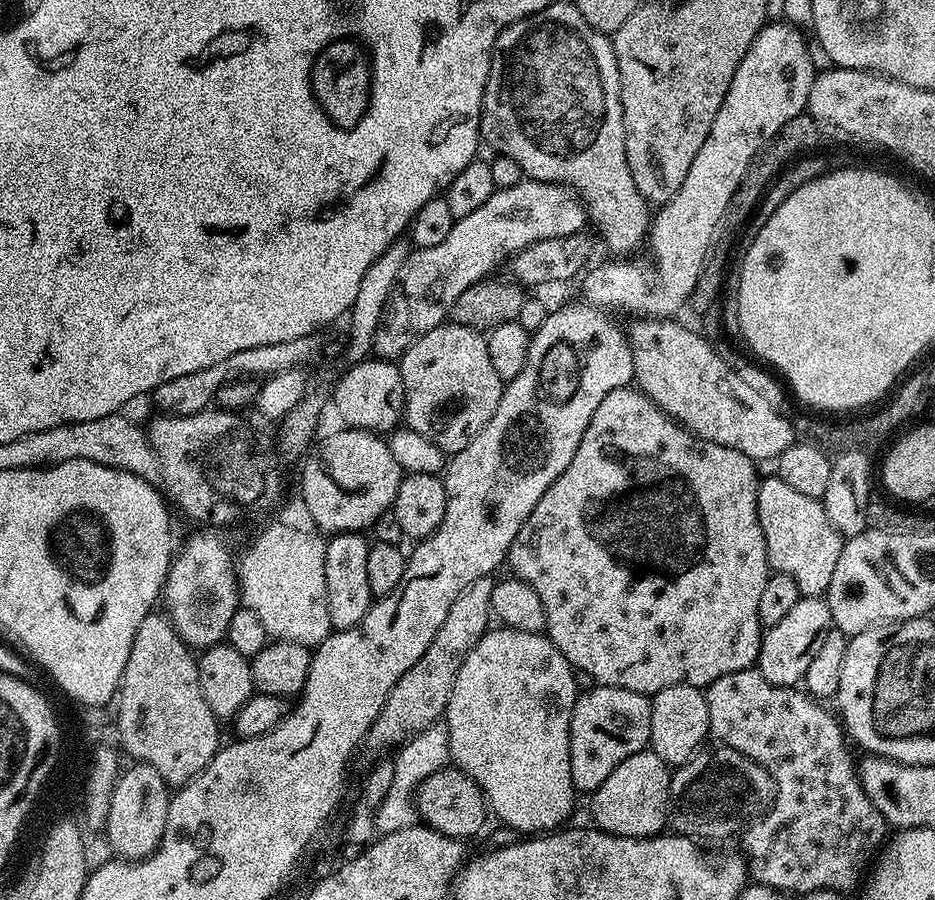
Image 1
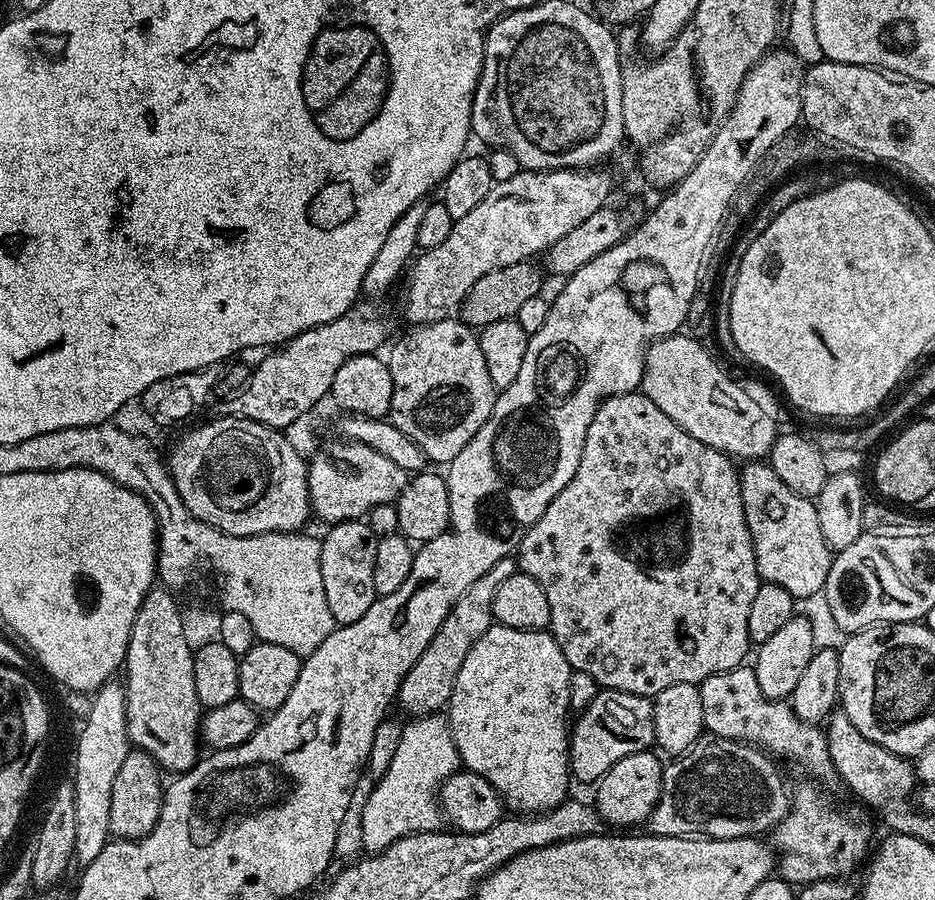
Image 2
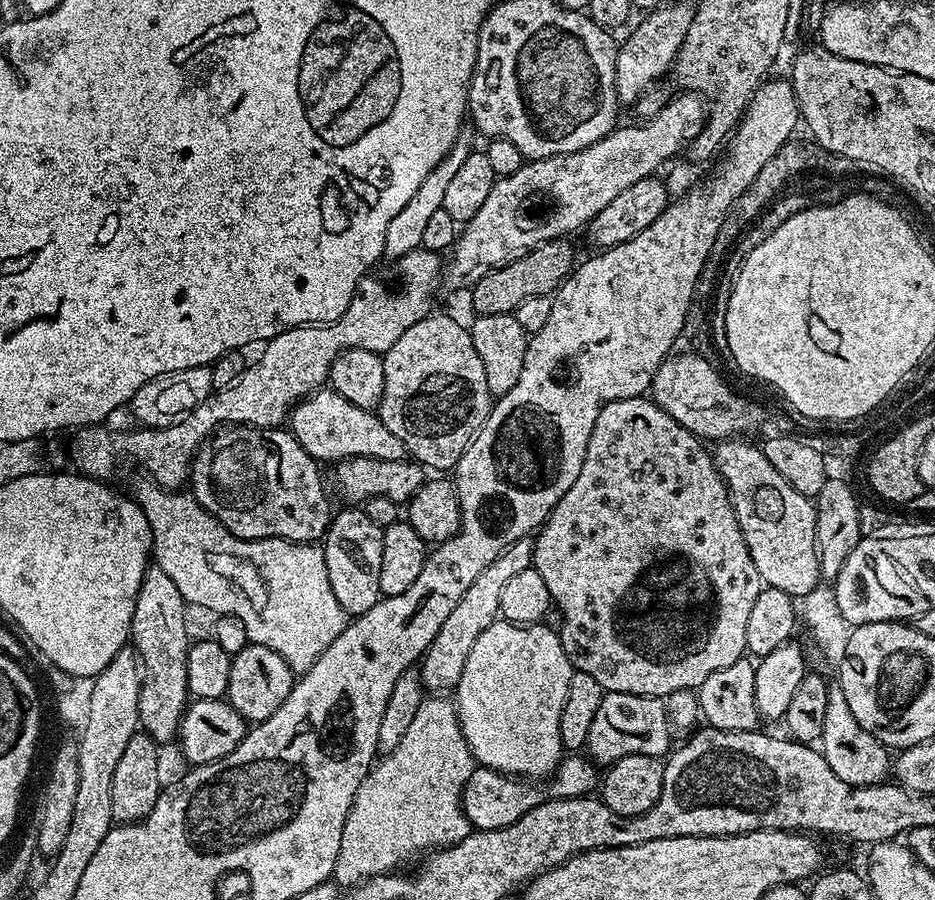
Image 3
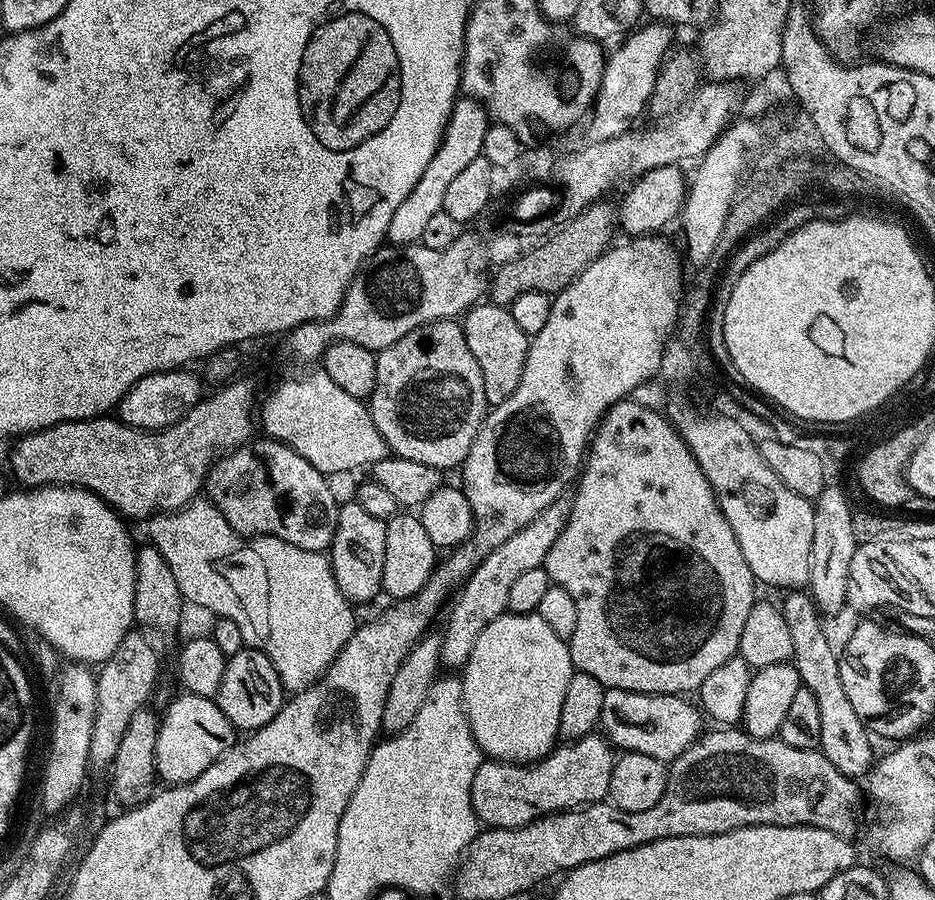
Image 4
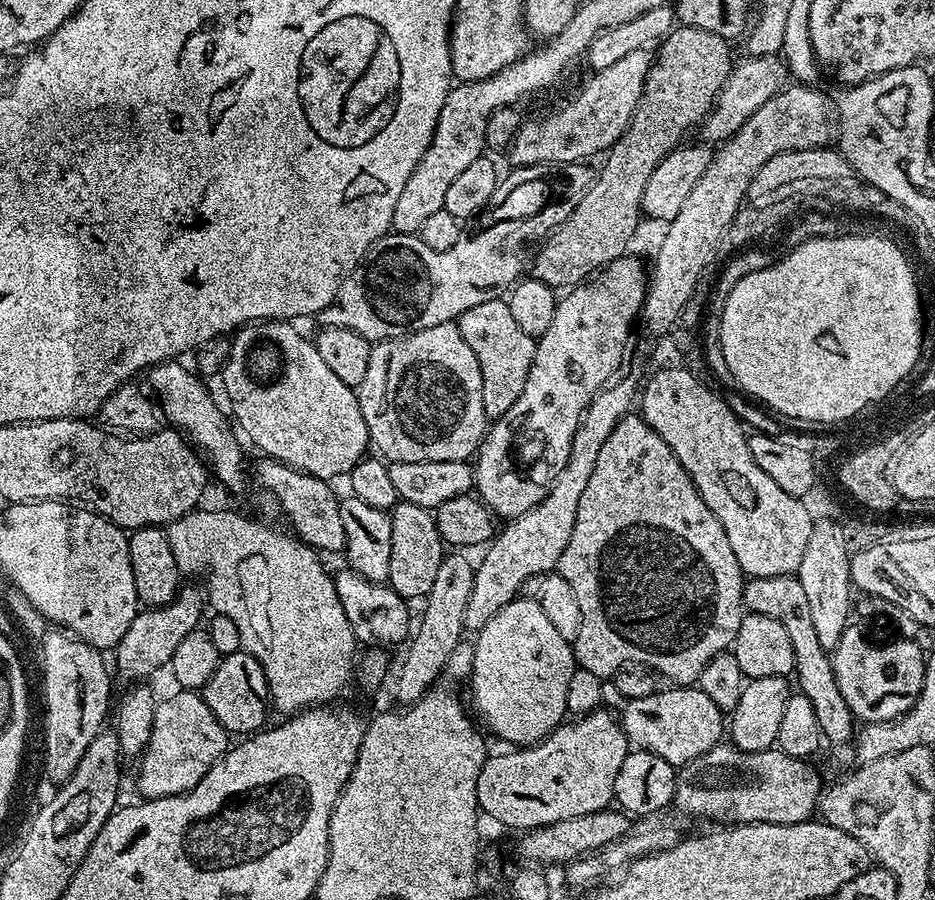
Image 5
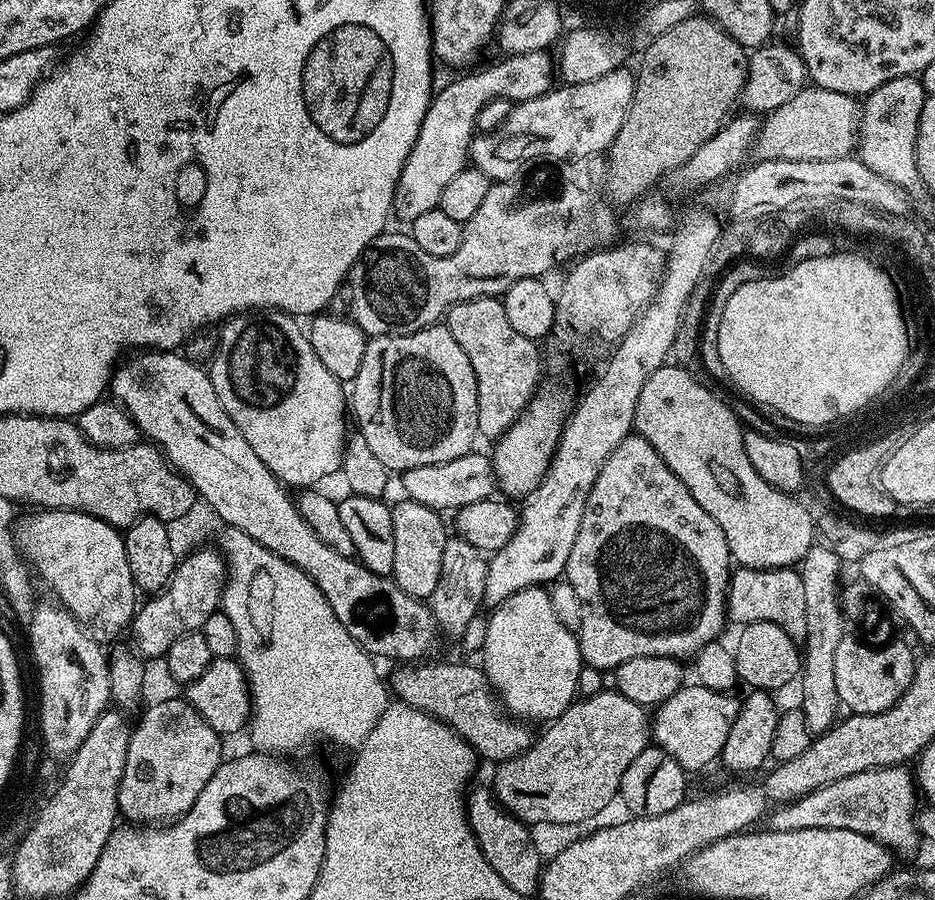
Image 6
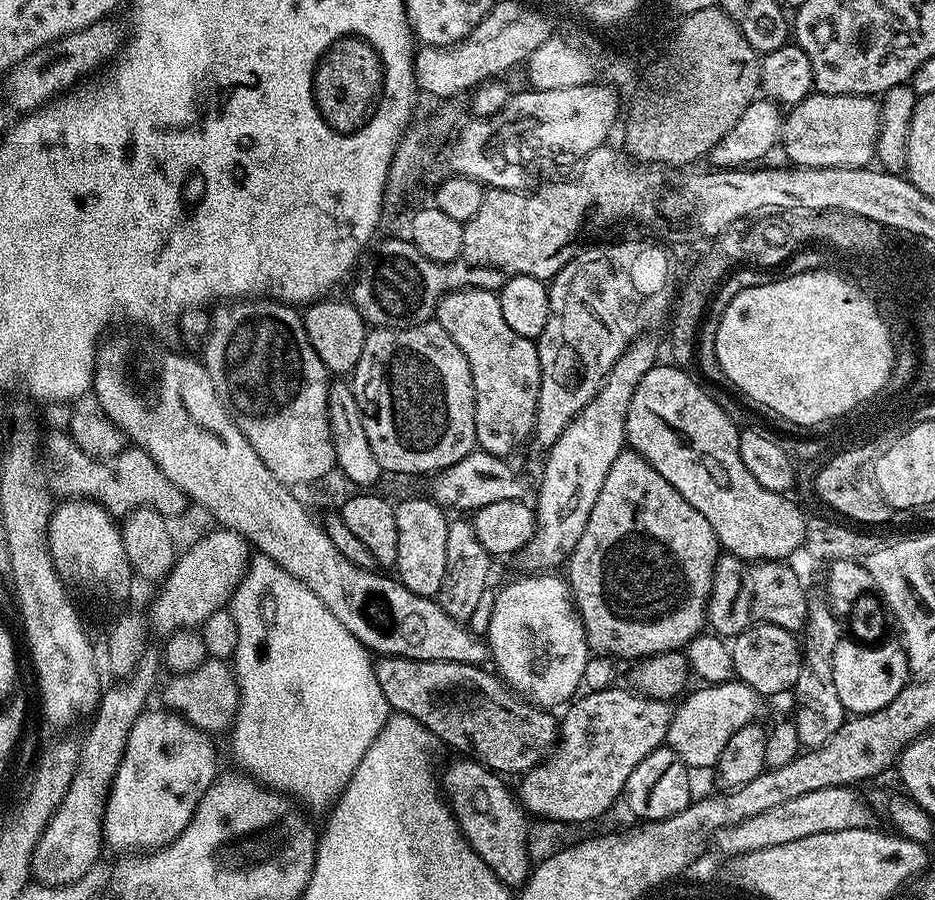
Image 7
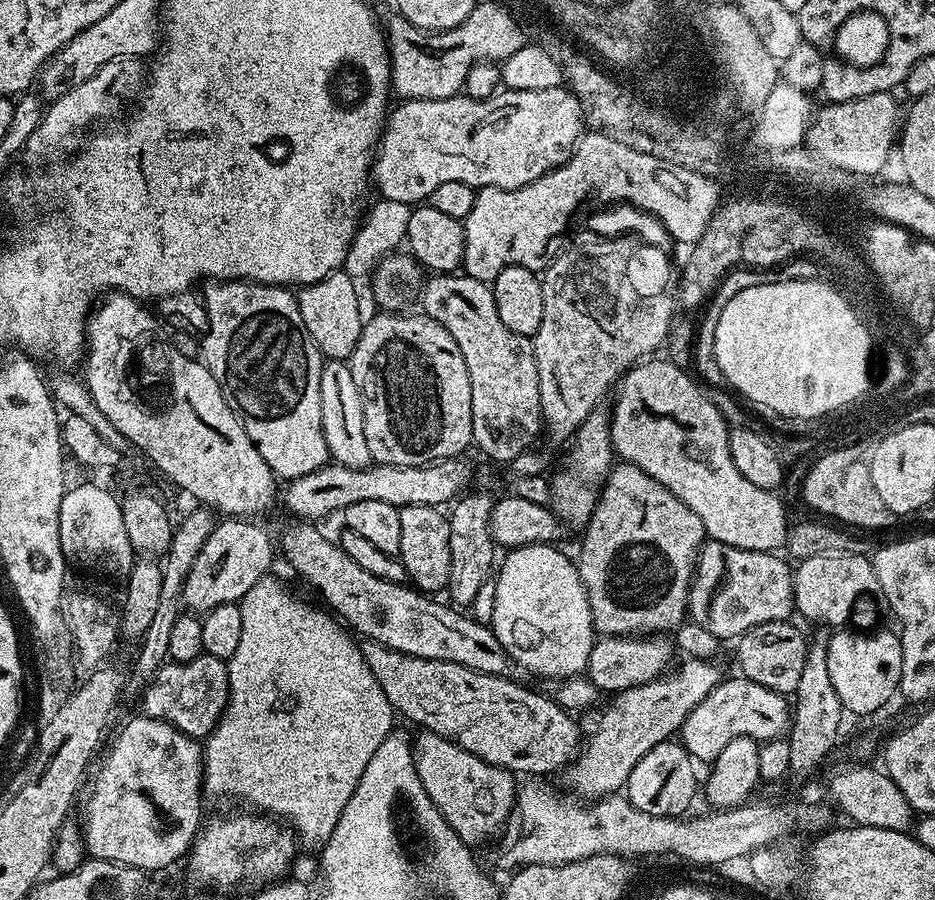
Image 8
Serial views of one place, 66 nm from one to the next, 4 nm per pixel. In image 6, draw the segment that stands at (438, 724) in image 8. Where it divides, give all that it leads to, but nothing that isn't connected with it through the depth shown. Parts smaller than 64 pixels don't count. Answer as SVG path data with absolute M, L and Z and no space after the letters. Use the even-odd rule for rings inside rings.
M464 662L464 663L468 663L468 664L426 664L424 666L422 666L423 664L420 664L417 666L397 667L400 669L398 669L397 672L393 674L392 684L390 680L391 695L395 697L395 699L399 701L399 703L407 704L409 708L417 708L418 710L422 710L426 714L430 714L434 718L438 718L439 720L441 720L441 722L443 722L443 724L448 724L449 726L451 726L451 728L454 729L454 731L456 731L460 735L460 737L462 737L462 739L466 741L469 746L473 748L473 750L475 750L477 757L479 757L481 761L496 760L495 762L503 762L506 760L512 760L516 756L523 755L523 753L527 751L528 748L531 748L534 743L534 732L532 734L531 730L528 729L531 727L529 727L527 723L521 722L513 718L511 715L509 715L507 711L505 711L496 693L493 692L491 684L488 683L487 676L484 675L483 671L481 671L481 669L477 667L477 665L476 668L474 665L472 665L475 663L472 662Z

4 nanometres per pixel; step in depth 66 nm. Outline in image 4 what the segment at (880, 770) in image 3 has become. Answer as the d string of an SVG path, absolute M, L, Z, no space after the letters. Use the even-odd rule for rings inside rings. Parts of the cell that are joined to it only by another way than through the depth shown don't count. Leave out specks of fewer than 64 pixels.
M792 590L785 596L788 597L785 598L784 604L779 605L779 610L786 618L786 626L790 626L792 660L800 675L801 685L808 688L814 694L814 698L818 698L818 711L822 721L819 751L823 752L826 758L830 758L834 766L838 766L843 776L867 777L868 769L874 763L873 737L864 720L858 718L858 714L854 714L854 705L850 698L846 698L846 686L842 686L840 661L826 642L822 613L807 591Z

